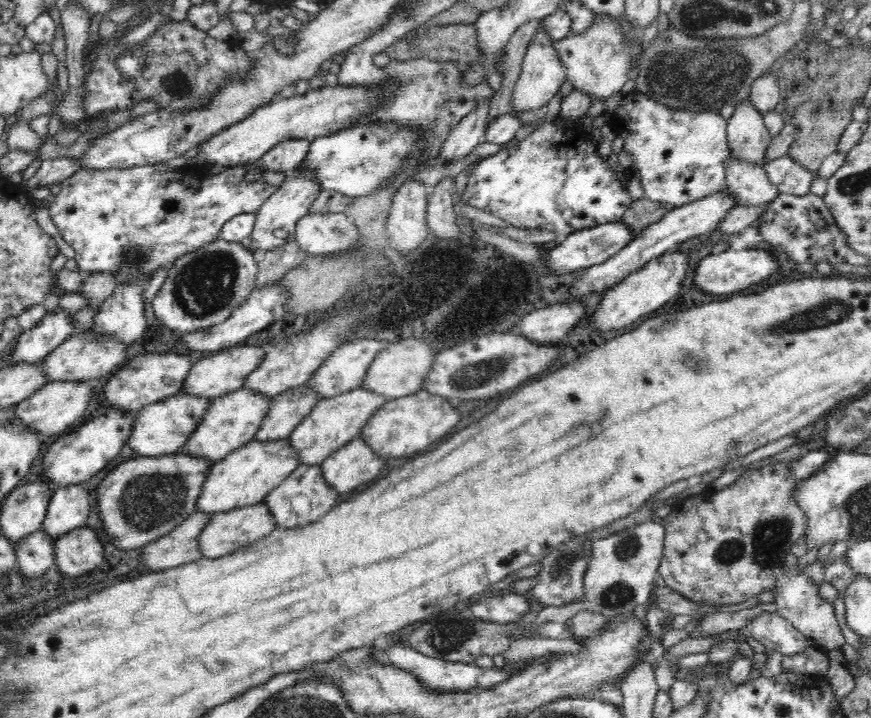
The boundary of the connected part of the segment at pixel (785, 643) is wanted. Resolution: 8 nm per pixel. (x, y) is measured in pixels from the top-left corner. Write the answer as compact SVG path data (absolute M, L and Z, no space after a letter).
M762 612L751 620L750 624L742 628L748 638L758 641L766 649L776 650L785 656L796 656L807 650L807 639L792 625L787 622L778 612Z

